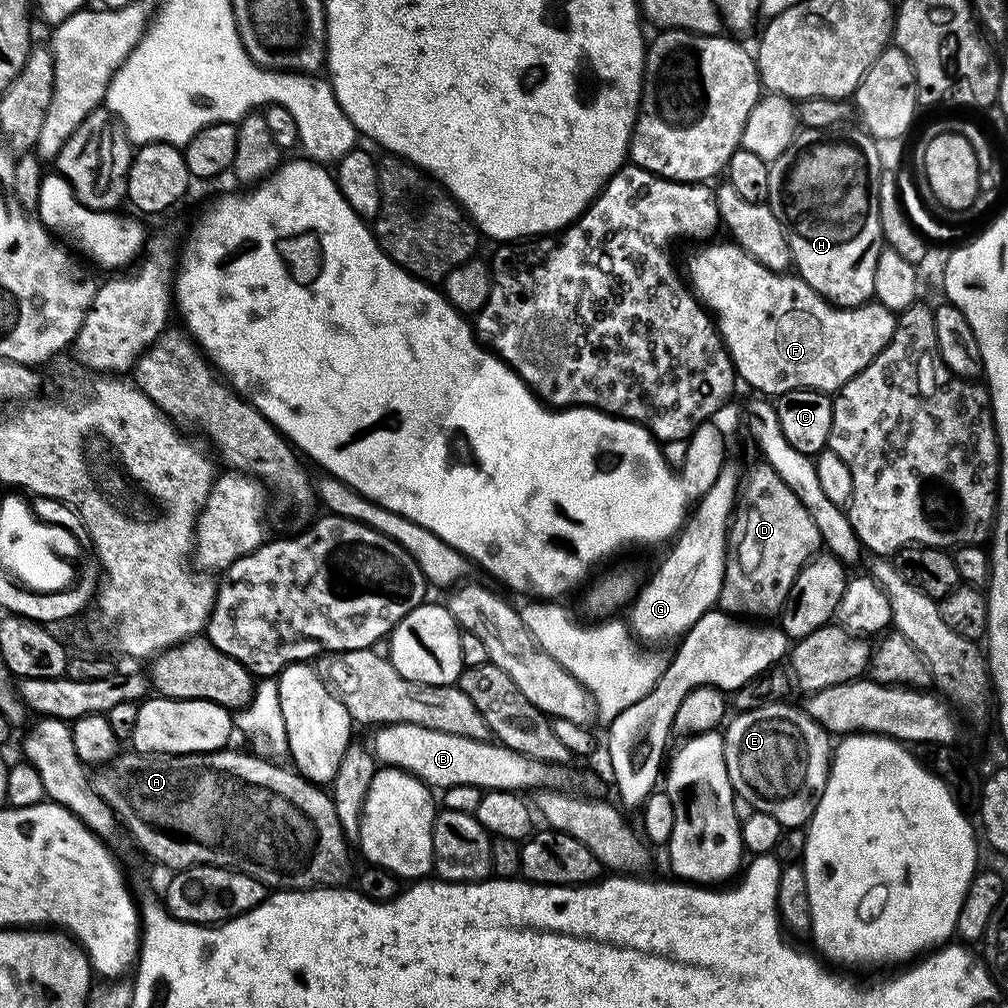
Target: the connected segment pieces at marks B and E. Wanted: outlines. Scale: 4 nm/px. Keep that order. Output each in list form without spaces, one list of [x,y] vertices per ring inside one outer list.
[[[413,723],[383,725],[375,732],[370,748],[379,763],[411,772],[436,790],[454,785],[476,785],[483,790],[521,791],[528,786],[538,788],[556,784],[555,771],[549,765],[533,761],[498,742],[434,731]]]
[[[760,702],[749,710],[740,712],[732,721],[727,721],[728,729],[723,729],[726,770],[730,774],[732,790],[741,801],[744,800],[757,812],[774,814],[786,830],[803,829],[811,820],[816,801],[824,793],[828,781],[828,769],[832,762],[834,744],[829,733],[814,718],[808,716],[803,707],[795,708],[792,704],[781,702]]]

